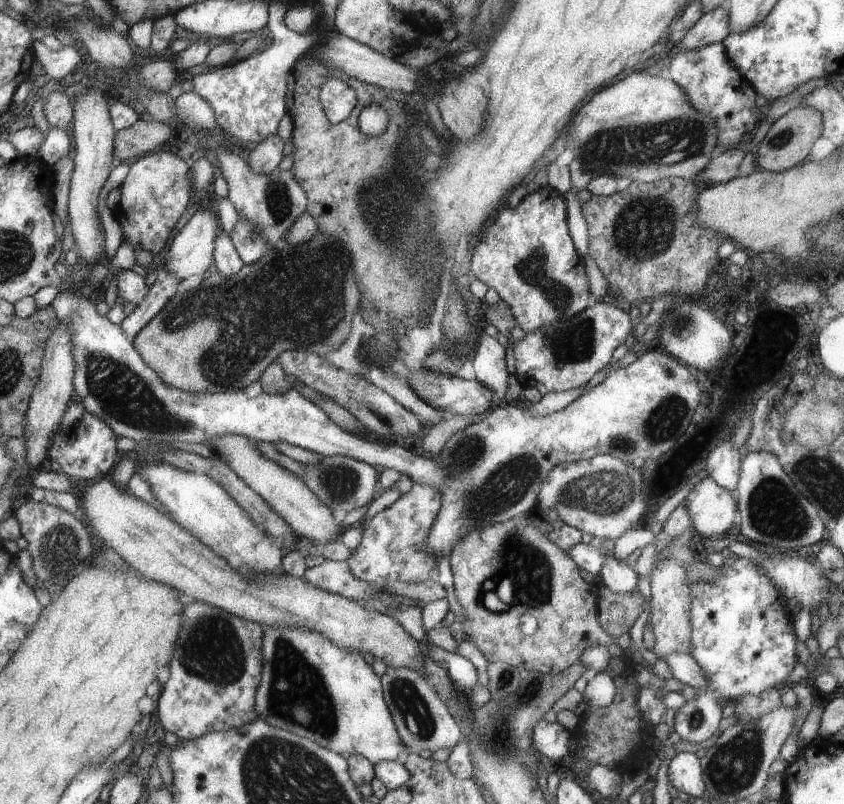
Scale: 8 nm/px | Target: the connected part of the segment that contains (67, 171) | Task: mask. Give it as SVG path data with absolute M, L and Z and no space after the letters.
M64 156L54 164L56 184L54 185L55 212L62 222L70 216L70 190L72 189L72 176L76 164L74 158Z

